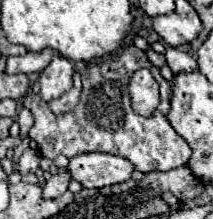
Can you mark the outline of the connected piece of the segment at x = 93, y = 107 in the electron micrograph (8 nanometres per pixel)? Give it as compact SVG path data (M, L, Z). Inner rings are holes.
M127 45L117 55L87 65L81 71L81 77L83 77L83 91L73 111L51 113L47 103L35 93L25 95L23 99L23 107L27 107L35 119L33 127L29 129L29 137L39 143L41 147L39 153L43 157L55 159L57 155L75 157L79 153L105 151L129 159L135 165L135 169L143 173L169 171L173 167L183 167L189 161L191 157L189 145L185 143L183 137L179 137L173 131L166 118L171 99L169 83L159 75L159 69L147 61L141 49L137 49L135 45ZM137 69L149 69L153 79L159 83L161 99L159 107L149 117L135 113L131 107L129 79Z

